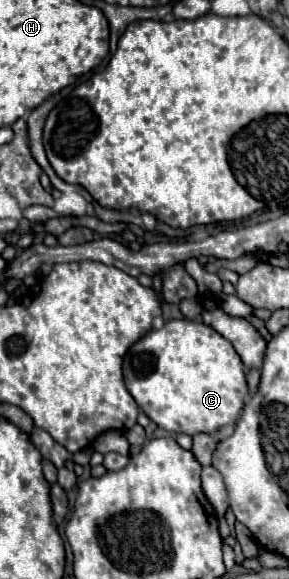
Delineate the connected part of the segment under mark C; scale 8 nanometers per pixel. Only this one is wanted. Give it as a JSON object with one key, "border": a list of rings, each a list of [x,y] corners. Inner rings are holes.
{"border":[[[175,319],[165,323],[161,329],[151,329],[135,345],[131,345],[123,361],[123,381],[151,421],[155,421],[165,431],[187,435],[215,433],[223,425],[235,425],[247,399],[243,363],[233,345],[213,327],[189,319]]]}

